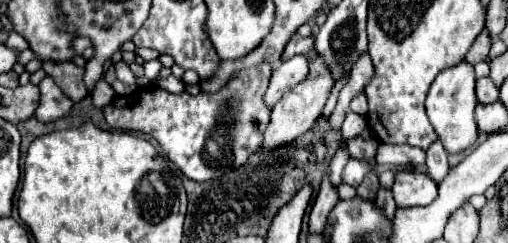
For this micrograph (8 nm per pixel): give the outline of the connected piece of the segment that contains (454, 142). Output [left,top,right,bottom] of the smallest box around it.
[426,61,480,155]

